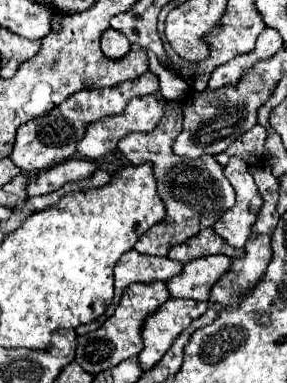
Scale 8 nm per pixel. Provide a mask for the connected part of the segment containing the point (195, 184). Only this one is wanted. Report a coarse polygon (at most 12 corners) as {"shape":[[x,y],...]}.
{"shape":[[183,109],[117,143],[167,209],[135,251],[165,257],[235,205],[215,157],[171,153]]}

